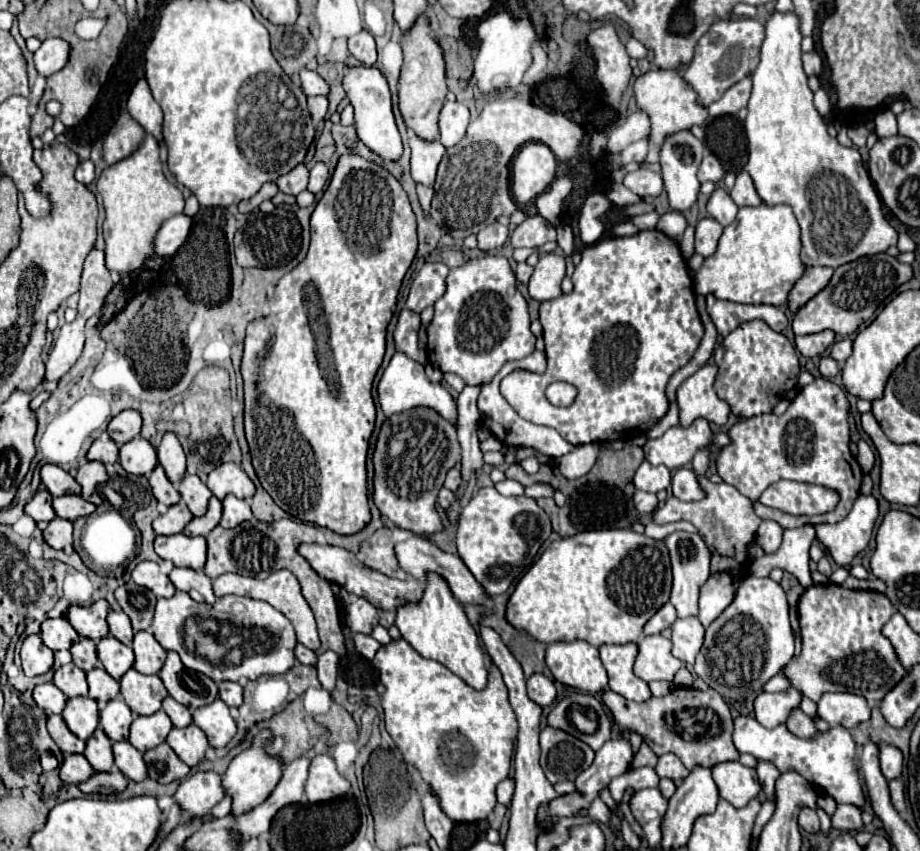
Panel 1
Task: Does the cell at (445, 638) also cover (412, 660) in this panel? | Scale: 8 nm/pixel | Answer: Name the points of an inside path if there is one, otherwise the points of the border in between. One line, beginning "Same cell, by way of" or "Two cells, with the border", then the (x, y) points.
Two cells, with the border (401, 638), (406, 639), (422, 657), (442, 663), (444, 667), (447, 667), (454, 675), (460, 677), (462, 681), (465, 681), (471, 687)

